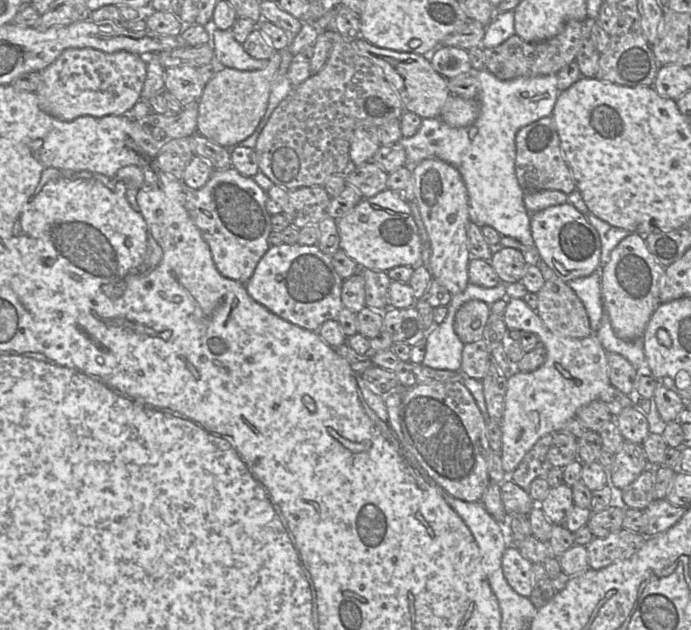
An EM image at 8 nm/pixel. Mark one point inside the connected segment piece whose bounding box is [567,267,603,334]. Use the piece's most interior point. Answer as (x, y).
(588, 289)

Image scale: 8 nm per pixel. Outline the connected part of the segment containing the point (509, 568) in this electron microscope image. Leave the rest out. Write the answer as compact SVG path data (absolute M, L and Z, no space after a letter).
M508 545L503 553L502 570L505 579L515 592L527 598L532 593L532 564L513 545Z

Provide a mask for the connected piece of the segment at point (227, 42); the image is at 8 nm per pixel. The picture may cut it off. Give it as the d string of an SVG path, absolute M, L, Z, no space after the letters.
M212 19L204 26L209 35L209 44L214 49L214 61L223 67L240 71L264 69L266 59L255 59L245 52L242 44L234 38L232 28L220 30Z

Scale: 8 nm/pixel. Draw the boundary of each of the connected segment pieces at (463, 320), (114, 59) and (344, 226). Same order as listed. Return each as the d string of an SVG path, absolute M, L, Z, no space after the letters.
M470 300L464 303L455 315L455 333L464 344L483 338L490 314L490 305L483 301Z
M68 48L40 71L41 82L35 93L41 110L62 121L71 121L81 116L125 115L140 100L146 70L145 57L126 51L105 53L93 48Z
M386 189L364 198L346 216L335 220L340 249L360 268L387 272L397 266L423 265L420 235L411 208L396 192Z

